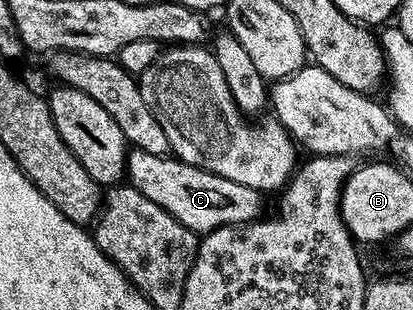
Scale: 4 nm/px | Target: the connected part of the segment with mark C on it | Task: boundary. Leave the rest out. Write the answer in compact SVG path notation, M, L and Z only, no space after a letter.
M132 150L126 156L126 180L137 188L143 196L150 198L173 220L189 233L213 232L231 224L247 224L259 217L262 193L257 188L242 186L242 182L230 182L205 168L185 164L171 155L155 156L149 152Z

